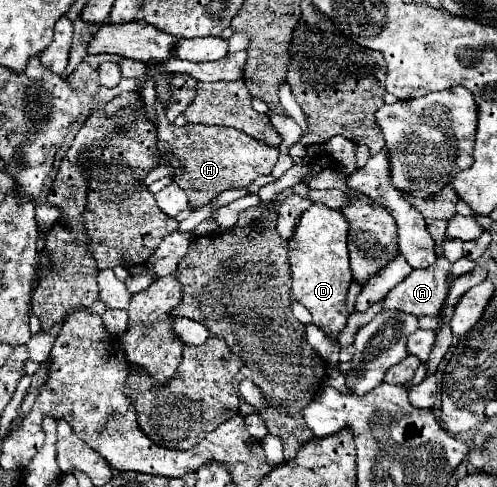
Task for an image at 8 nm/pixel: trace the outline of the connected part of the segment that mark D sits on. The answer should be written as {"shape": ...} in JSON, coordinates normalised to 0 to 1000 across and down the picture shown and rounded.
{"shape":[[[646,415],[626,419],[602,448],[594,480],[581,489],[581,546],[590,567],[590,604],[630,649],[638,665],[662,694],[678,698],[698,665],[698,595],[710,579],[702,550],[698,513],[702,456],[686,431],[666,431]]]}

